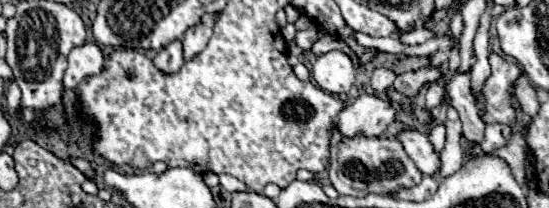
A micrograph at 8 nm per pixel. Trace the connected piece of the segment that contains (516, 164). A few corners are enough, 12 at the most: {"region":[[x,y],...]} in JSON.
{"region":[[525,129],[493,155],[509,163],[519,185],[525,183],[529,155]]}

